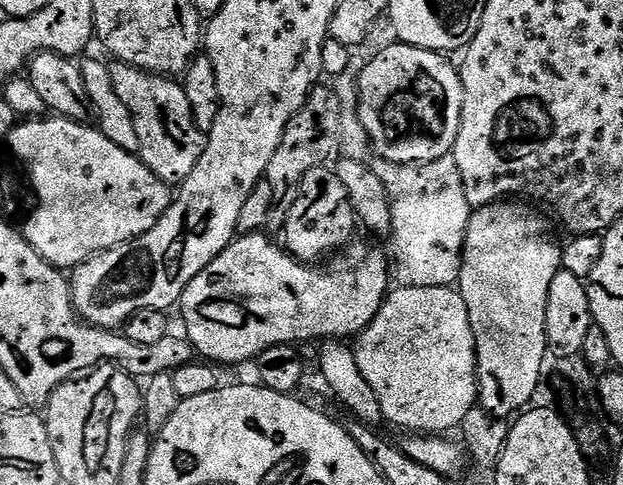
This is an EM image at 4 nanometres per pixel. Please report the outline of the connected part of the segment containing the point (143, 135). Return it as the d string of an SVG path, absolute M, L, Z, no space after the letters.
M114 63L110 65L110 74L112 75L112 87L116 87L116 95L128 107L132 115L132 123L136 123L136 135L140 135L140 154L144 164L153 171L157 177L165 181L171 187L181 186L183 181L192 175L192 167L200 163L200 155L204 148L204 133L194 122L192 107L188 103L188 95L177 80L171 79L166 75L157 73L146 73L142 69L137 69L131 65Z

